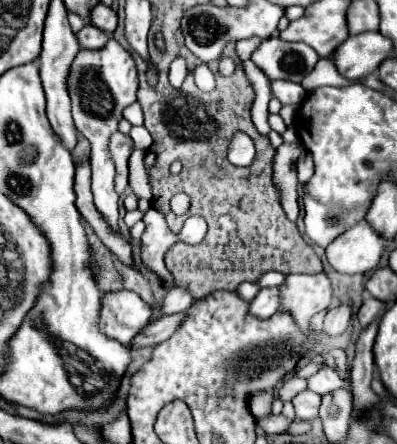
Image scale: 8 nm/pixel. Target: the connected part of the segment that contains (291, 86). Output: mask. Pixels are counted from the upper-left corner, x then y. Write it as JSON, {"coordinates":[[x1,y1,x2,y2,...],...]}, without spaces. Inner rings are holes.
{"coordinates":[[274,80,272,82,272,90,274,90,274,96,284,104,300,104,304,98,306,98,306,90,296,84,296,82,288,82,288,80]]}

